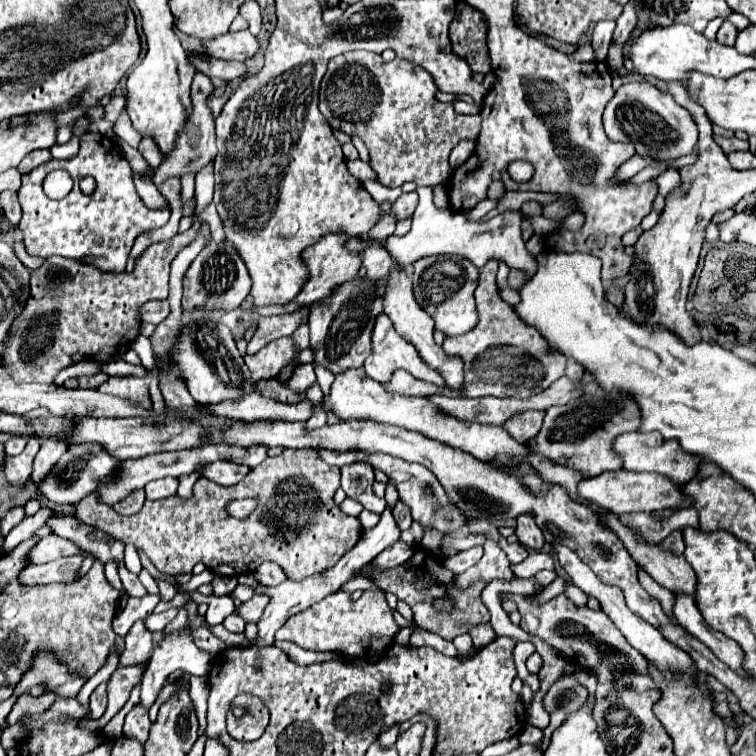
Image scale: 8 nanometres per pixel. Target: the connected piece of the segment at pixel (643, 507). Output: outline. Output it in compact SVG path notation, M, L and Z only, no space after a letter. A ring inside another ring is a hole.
M613 470L613 472L603 472L599 476L581 480L577 484L577 494L593 502L613 514L623 514L623 512L653 512L653 510L663 510L663 508L673 508L681 506L687 508L691 502L679 494L679 486L673 484L671 480L659 476L659 474L649 474L649 472L629 472L629 470Z

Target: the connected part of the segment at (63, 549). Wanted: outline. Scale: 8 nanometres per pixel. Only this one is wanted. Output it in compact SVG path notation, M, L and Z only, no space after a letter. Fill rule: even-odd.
M53 534L53 536L45 536L35 546L35 550L31 552L31 562L45 564L45 562L51 562L51 560L55 560L59 556L73 556L73 554L91 556L91 554L75 548L75 544L71 544L71 540L65 540L65 538L59 538L57 534Z

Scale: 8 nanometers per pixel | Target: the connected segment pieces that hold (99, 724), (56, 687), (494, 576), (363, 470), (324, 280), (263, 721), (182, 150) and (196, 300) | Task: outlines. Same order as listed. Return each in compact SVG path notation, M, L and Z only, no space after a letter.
M140 665L115 670L109 680L109 706L107 706L105 714L95 722L83 718L79 723L80 728L88 730L104 728L107 722L123 708L123 704L129 700L129 694L139 684L144 670L144 667Z
M45 648L35 656L35 666L21 678L21 682L13 690L13 698L29 694L33 686L45 686L45 694L53 692L57 698L73 698L79 688L85 684L85 678L73 676L67 666L59 664L55 656Z
M487 540L483 544L483 548L485 548L483 558L469 570L455 576L455 586L459 590L467 590L475 582L485 582L485 584L489 584L493 580L511 582L517 578L515 572L511 570L511 562L507 560L507 554L499 548L499 544L495 540Z
M349 464L341 468L341 488L345 490L345 494L361 502L365 510L383 514L385 500L373 494L373 488L371 488L373 482L375 482L375 476L369 464Z
M327 234L323 240L319 240L317 244L303 250L301 260L309 268L309 278L293 302L297 302L299 306L315 304L317 300L331 296L341 284L357 278L357 272L361 268L361 260L357 256L347 256L347 252L343 252L343 240L347 240L347 234Z
M240 694L234 698L231 706L243 708L243 716L235 716L232 709L227 714L227 728L233 730L235 740L255 740L263 734L269 724L269 712L258 697L251 694Z
M197 72L195 80L193 80L193 86L191 86L191 100L195 104L195 112L191 114L191 120L187 120L187 128L183 130L183 136L179 136L179 140L175 142L175 152L171 154L171 160L165 160L155 170L153 184L159 186L169 178L181 178L185 174L197 174L203 166L207 166L215 158L215 154L217 154L217 148L215 148L215 120L213 120L211 110L205 104L205 98L211 92L213 92L213 84L209 82L209 78Z
M227 240L223 244L211 242L193 260L193 264L187 270L187 276L183 278L183 312L191 314L203 306L209 312L235 310L245 300L249 290L251 290L249 272L241 260L241 256L235 252L233 244L227 244Z

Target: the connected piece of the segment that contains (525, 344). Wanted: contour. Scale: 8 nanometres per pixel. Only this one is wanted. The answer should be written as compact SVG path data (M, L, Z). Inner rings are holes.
M489 260L479 270L479 284L475 290L477 300L477 314L479 322L473 330L461 336L445 338L443 352L449 356L459 356L463 360L465 380L461 390L453 390L449 386L437 386L431 382L421 382L413 378L405 370L395 370L391 380L385 382L385 390L391 394L403 394L403 396L429 396L429 394L441 394L449 398L475 398L475 396L497 396L497 398L509 398L519 396L527 398L531 394L537 394L545 390L549 384L553 384L557 378L565 374L565 358L559 354L547 352L547 346L543 344L541 336L531 330L527 324L523 324L513 308L501 300L497 292L497 260Z

